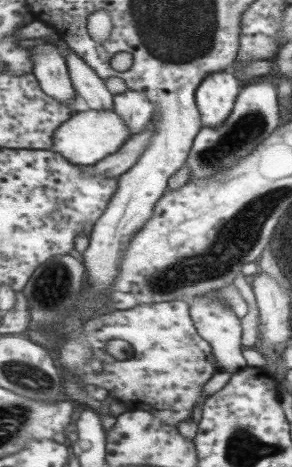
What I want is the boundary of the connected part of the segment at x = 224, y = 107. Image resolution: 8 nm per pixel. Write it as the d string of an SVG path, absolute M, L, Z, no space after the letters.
M223 70L207 77L198 88L196 101L204 127L216 128L230 119L242 92L237 78L232 70Z

